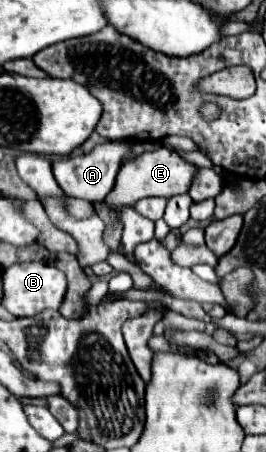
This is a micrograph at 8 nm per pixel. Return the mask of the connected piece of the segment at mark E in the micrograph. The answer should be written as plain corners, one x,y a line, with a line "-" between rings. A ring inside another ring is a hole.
161,146
153,152
143,152
127,162
121,164
119,170
119,178
115,180
115,190
111,190
111,194
107,194
105,202
119,210
121,206
133,206
137,200
147,198
147,196
163,196
163,198
171,198
175,194
185,194
193,182
197,166
187,162
185,158
181,158
177,152

